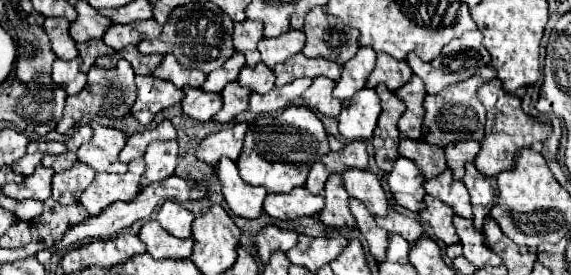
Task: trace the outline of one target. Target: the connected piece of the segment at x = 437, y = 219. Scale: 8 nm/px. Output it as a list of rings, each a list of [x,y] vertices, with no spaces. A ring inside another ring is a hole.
[[[427,195],[423,199],[423,203],[425,203],[425,207],[421,211],[417,211],[421,221],[427,221],[433,227],[437,239],[441,239],[445,245],[455,243],[457,241],[457,233],[455,233],[453,223],[451,223],[453,209],[449,205],[445,205],[443,201],[431,197],[431,195]]]

